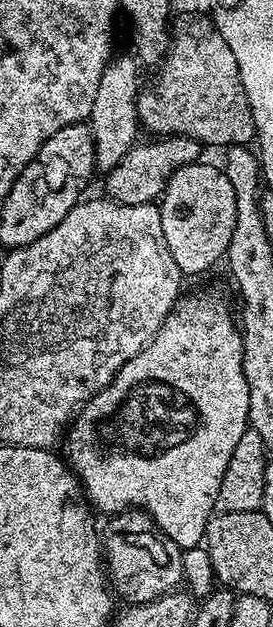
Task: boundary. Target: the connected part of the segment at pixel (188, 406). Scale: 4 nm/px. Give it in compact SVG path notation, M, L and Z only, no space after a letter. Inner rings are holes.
M209 289L203 290L202 293L188 293L177 298L167 319L161 324L155 336L139 351L139 355L135 355L127 363L123 363L123 367L114 375L113 382L100 389L90 401L85 402L67 433L70 457L68 460L71 462L73 472L79 478L80 488L83 490L88 504L94 510L102 509L105 515L121 513L130 507L144 509L153 518L158 529L164 531L182 551L189 551L196 545L198 548L204 542L205 528L217 508L217 496L219 487L223 483L223 471L227 471L227 463L231 460L231 455L235 452L235 447L239 443L239 438L243 436L243 431L250 428L249 388L247 379L243 375L243 343L238 322L235 317L233 321L232 315L229 314L228 303L219 294L212 293ZM101 421L106 421L109 425L97 429L100 427Z

